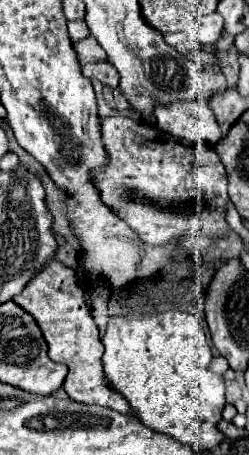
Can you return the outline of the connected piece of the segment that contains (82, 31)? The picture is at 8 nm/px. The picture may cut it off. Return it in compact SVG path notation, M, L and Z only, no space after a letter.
M73 20L67 22L68 33L70 33L70 39L73 43L82 40L88 36L88 27L84 20Z

